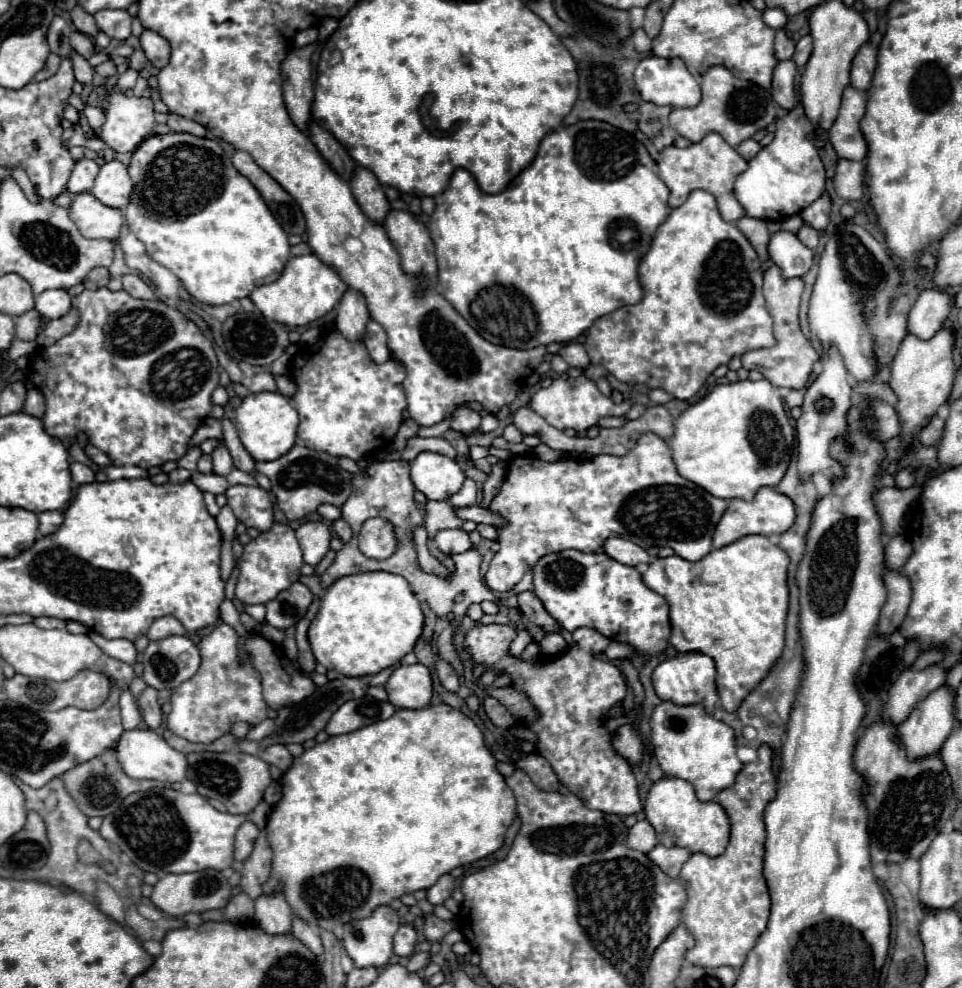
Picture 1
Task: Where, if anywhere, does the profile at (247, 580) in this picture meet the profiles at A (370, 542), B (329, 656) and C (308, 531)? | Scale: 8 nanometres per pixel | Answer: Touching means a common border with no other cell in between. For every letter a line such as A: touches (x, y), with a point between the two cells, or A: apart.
A: apart
B: apart
C: touches (299, 546)

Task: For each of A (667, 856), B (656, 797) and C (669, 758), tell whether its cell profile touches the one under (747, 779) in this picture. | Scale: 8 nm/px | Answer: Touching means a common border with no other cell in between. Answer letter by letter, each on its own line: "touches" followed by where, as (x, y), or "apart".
A: touches (682, 865)
B: touches (729, 834)
C: touches (730, 785)

